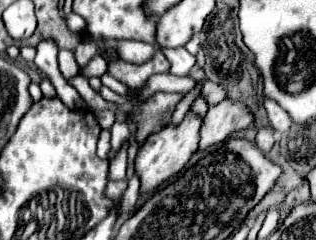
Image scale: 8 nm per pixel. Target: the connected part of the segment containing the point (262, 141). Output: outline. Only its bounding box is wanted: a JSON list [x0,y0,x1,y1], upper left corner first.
[255,126,275,156]

